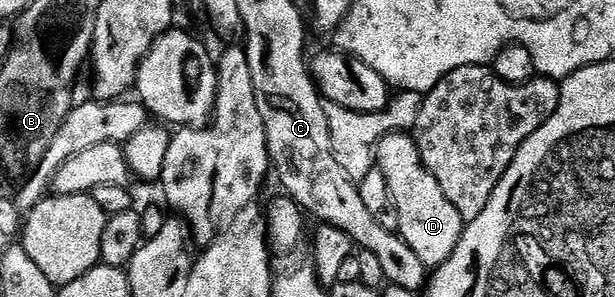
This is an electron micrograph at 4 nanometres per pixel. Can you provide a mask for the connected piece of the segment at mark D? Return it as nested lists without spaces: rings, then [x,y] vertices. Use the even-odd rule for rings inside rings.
[[[408,132],[386,135],[376,145],[374,162],[382,176],[386,176],[386,184],[390,184],[390,196],[394,200],[394,208],[398,208],[400,237],[414,248],[422,264],[429,268],[442,265],[464,235],[466,223],[458,216],[458,208],[446,200],[446,192],[438,188],[438,180],[434,180],[422,164],[415,137]]]

